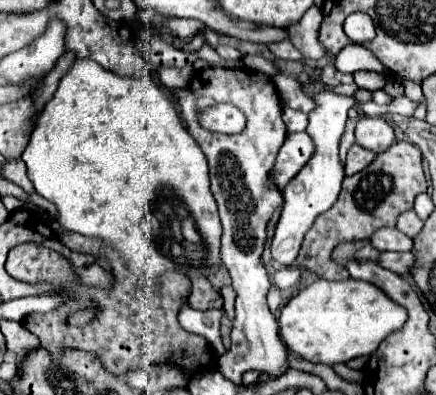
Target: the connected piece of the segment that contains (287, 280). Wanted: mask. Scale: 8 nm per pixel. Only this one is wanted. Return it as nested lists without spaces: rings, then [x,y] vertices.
[[[284,267],[276,273],[276,277],[272,277],[272,283],[276,289],[290,289],[298,283],[298,279],[300,279],[298,267]]]

